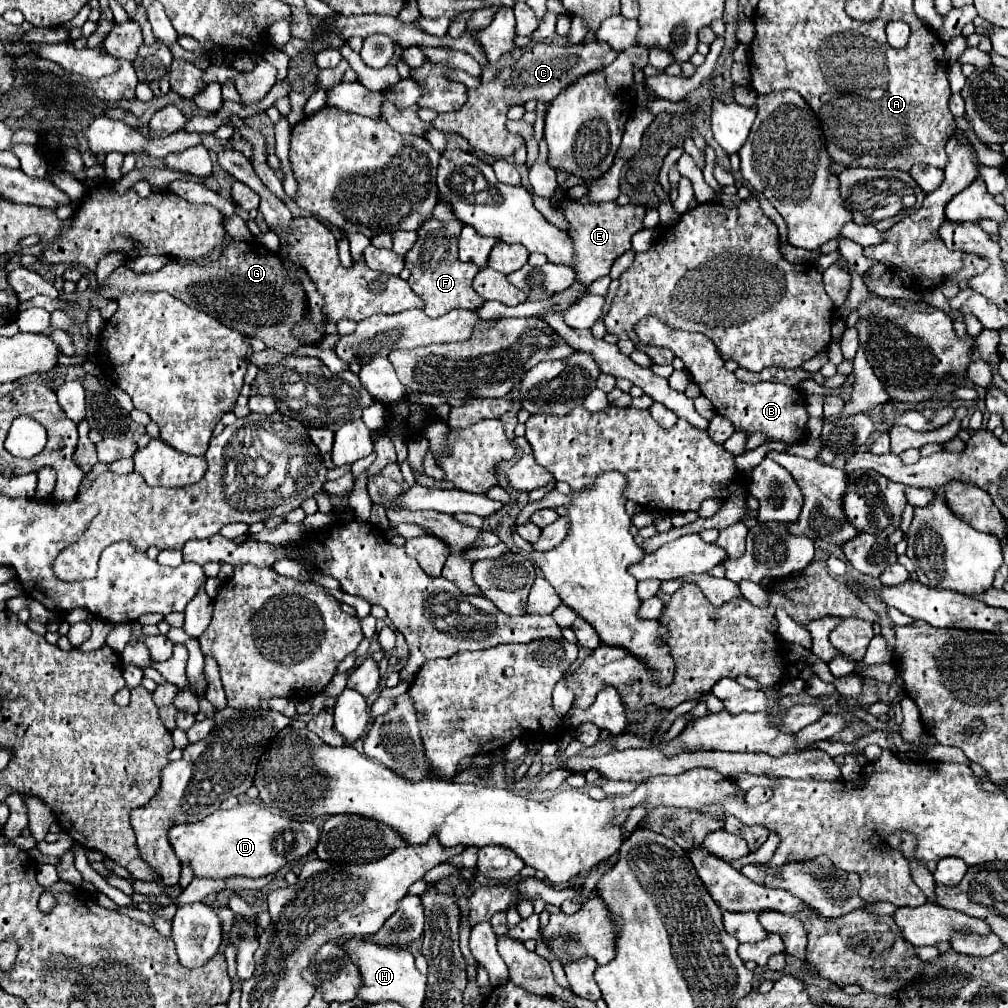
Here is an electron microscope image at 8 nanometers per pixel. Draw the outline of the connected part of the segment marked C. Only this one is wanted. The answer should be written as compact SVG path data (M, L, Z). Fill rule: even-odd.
M536 43L534 47L526 49L518 61L516 67L504 67L498 71L498 75L492 81L480 81L476 89L468 89L468 101L452 113L440 113L432 123L424 123L418 117L420 107L412 105L408 109L398 109L392 101L384 99L382 103L382 117L388 121L388 125L398 133L418 135L424 137L430 127L442 131L442 133L454 133L464 137L478 155L486 155L492 159L510 159L512 153L522 147L526 141L522 135L510 133L506 129L506 113L514 105L524 105L528 99L536 101L552 101L556 95L560 95L566 87L574 85L580 77L588 73L596 73L610 65L616 59L616 51L610 47L604 47L604 43L580 43L570 47L554 47L548 43Z

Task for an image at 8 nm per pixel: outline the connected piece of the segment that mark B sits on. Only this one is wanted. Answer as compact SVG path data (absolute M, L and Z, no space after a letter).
M652 315L638 321L636 335L644 345L666 347L676 357L680 357L686 365L686 371L692 375L692 381L700 387L702 395L712 401L716 413L732 421L736 431L744 431L746 435L764 433L770 441L784 441L786 445L794 445L802 441L802 433L806 431L808 411L804 407L806 403L804 393L800 393L798 389L782 383L756 383L756 385L742 383L740 379L736 379L732 371L724 367L722 357L718 355L714 343L706 335L672 329Z

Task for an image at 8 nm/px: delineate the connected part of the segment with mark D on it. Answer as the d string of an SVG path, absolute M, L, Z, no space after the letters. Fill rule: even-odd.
M244 803L228 811L218 809L202 821L174 825L168 831L176 857L188 863L196 877L208 879L272 875L288 863L312 853L318 845L318 835L314 823L272 813L272 809L262 803Z

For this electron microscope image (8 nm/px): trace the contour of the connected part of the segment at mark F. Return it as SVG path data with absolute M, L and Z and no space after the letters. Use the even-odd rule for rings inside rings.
M438 203L434 207L432 219L428 219L428 223L418 229L418 241L404 257L406 267L412 273L408 283L412 291L424 301L422 311L428 317L440 317L452 309L476 311L484 305L484 299L472 289L472 279L480 269L468 263L460 263L458 259L458 235L462 227L464 225L456 219L456 215L452 215L444 203Z

